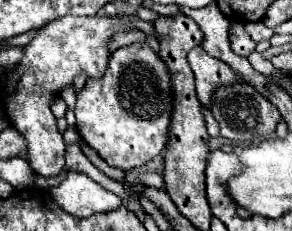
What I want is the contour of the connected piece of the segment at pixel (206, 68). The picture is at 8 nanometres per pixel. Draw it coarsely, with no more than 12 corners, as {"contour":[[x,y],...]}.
{"contour":[[200,44],[190,50],[196,94],[208,106],[212,90],[244,82]]}

